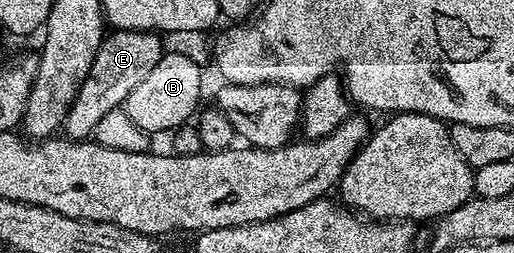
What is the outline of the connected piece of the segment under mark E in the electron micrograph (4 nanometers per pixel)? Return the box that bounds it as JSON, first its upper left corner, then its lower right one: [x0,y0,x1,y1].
[63,30,163,142]

